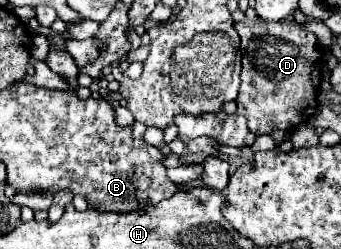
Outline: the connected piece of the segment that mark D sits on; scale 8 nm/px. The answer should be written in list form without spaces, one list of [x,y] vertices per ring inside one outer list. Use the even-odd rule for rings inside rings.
[[[243,19],[235,23],[241,37],[241,89],[237,99],[237,113],[249,123],[249,129],[257,135],[265,135],[271,127],[281,131],[293,131],[305,123],[311,113],[307,111],[307,97],[315,95],[321,83],[319,63],[323,53],[317,47],[317,37],[297,25],[261,23]]]

